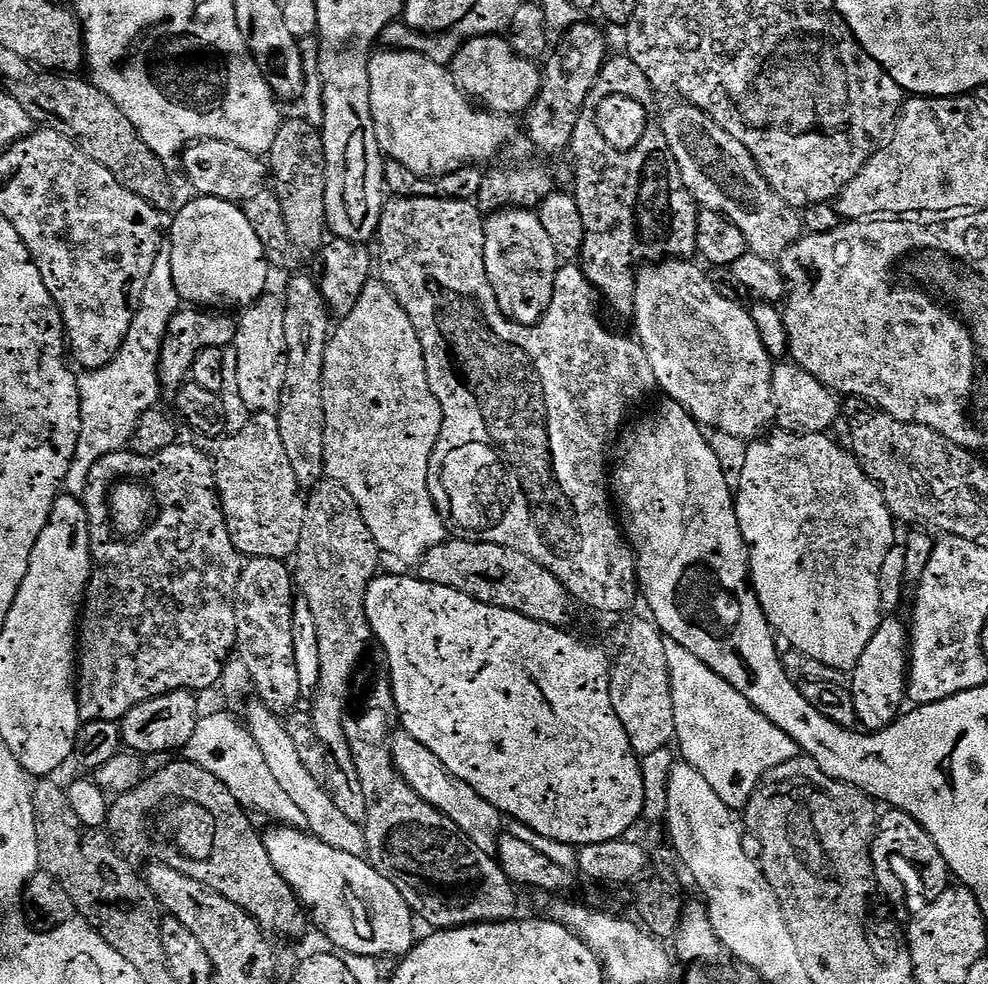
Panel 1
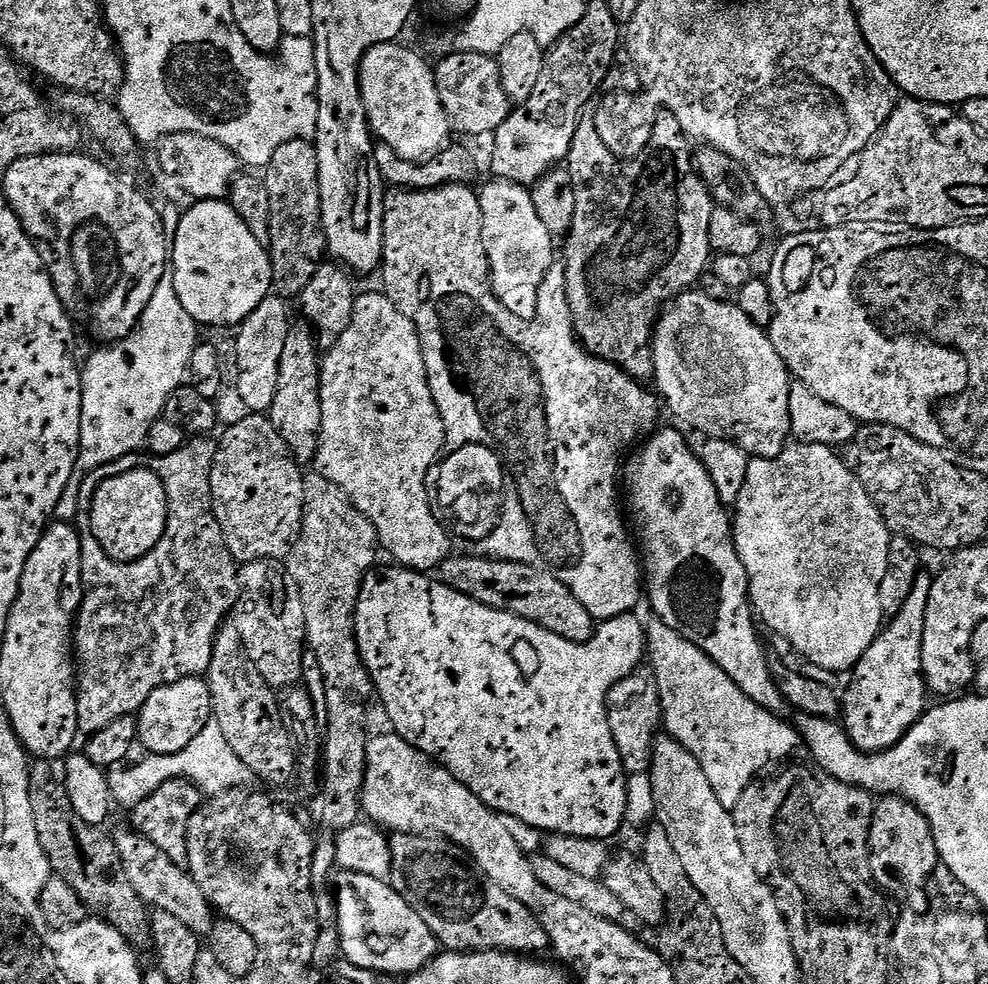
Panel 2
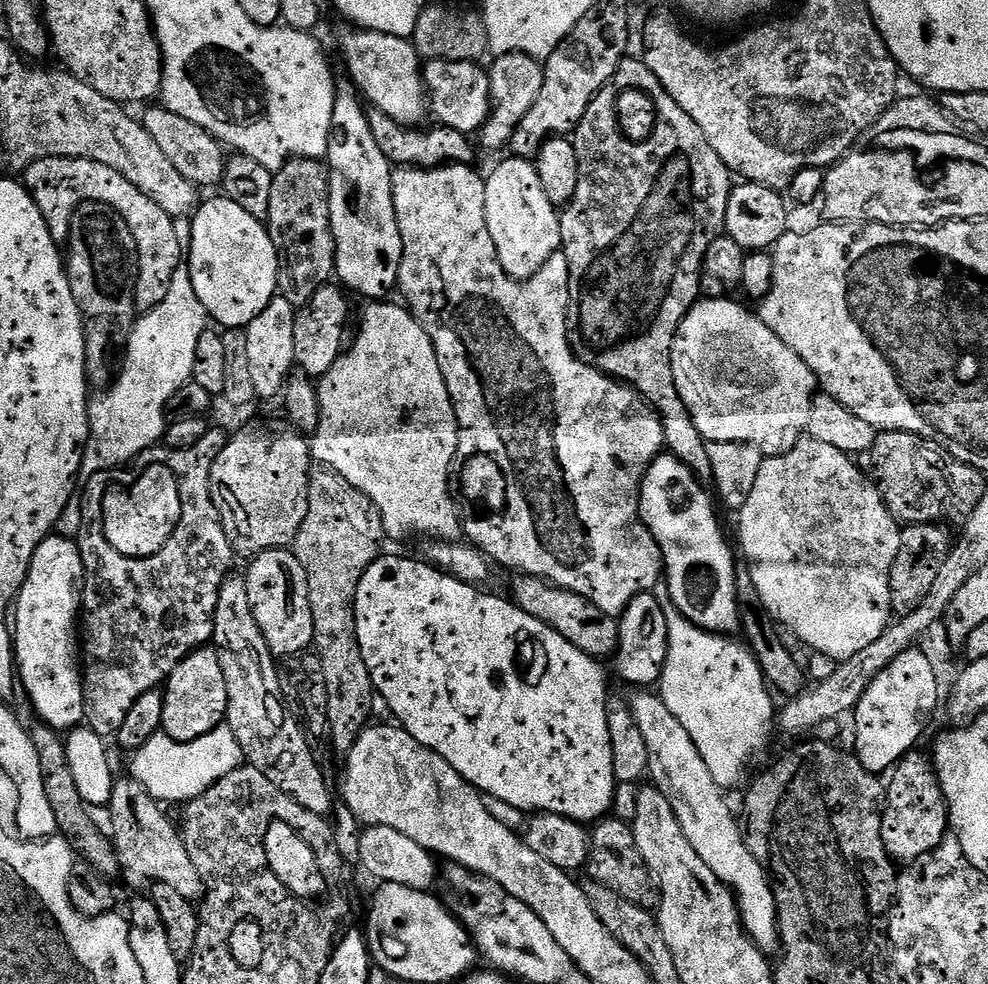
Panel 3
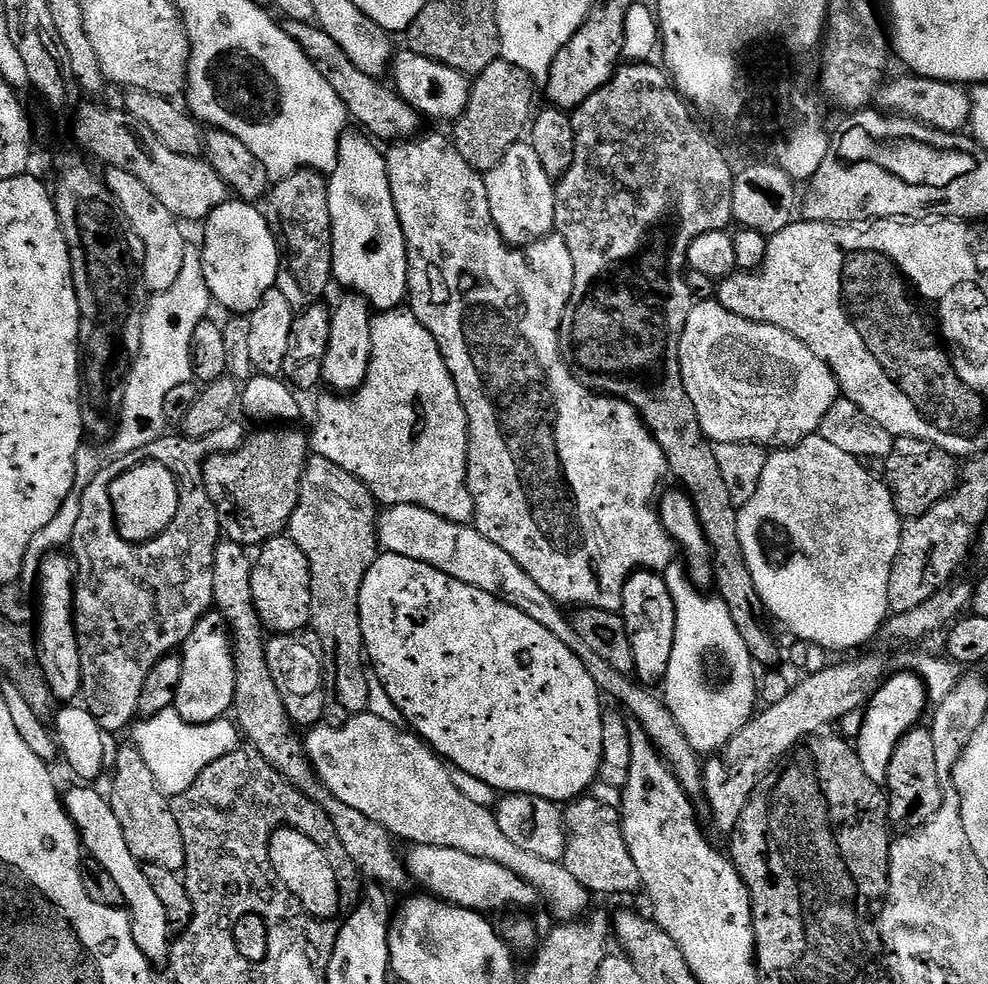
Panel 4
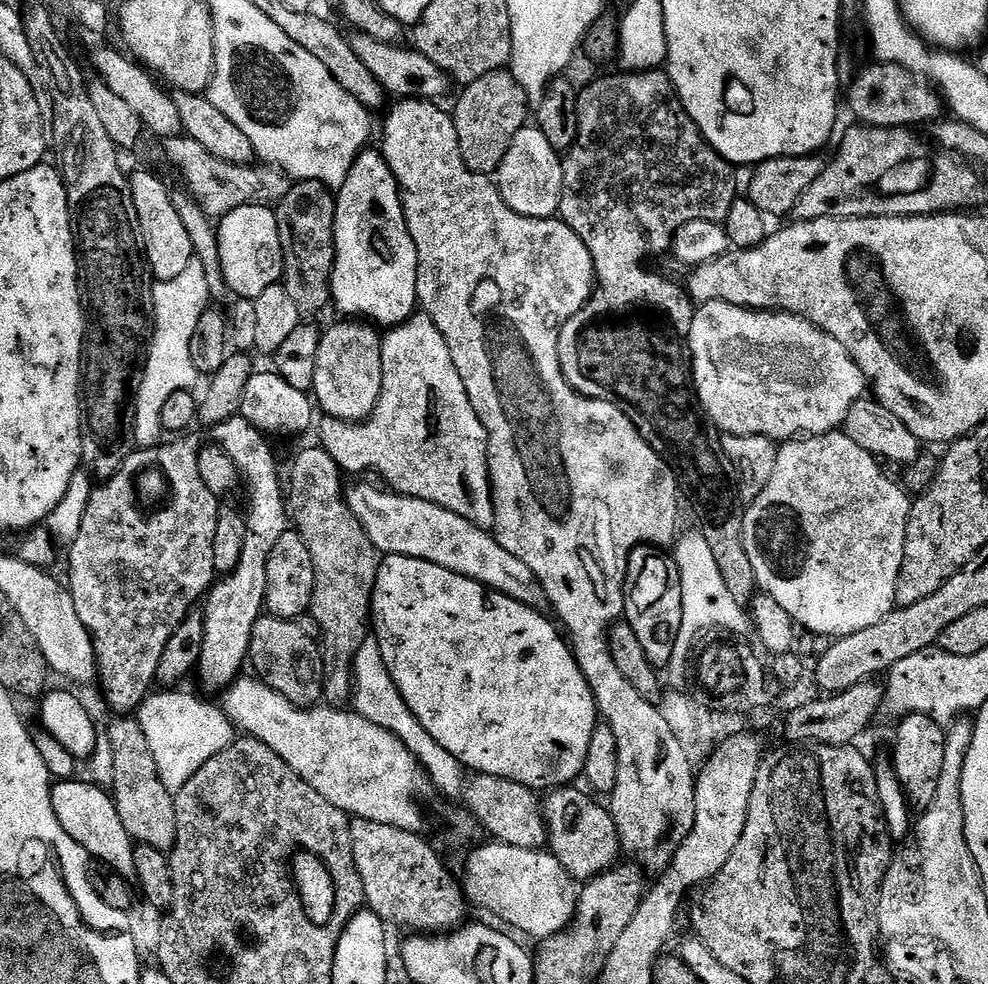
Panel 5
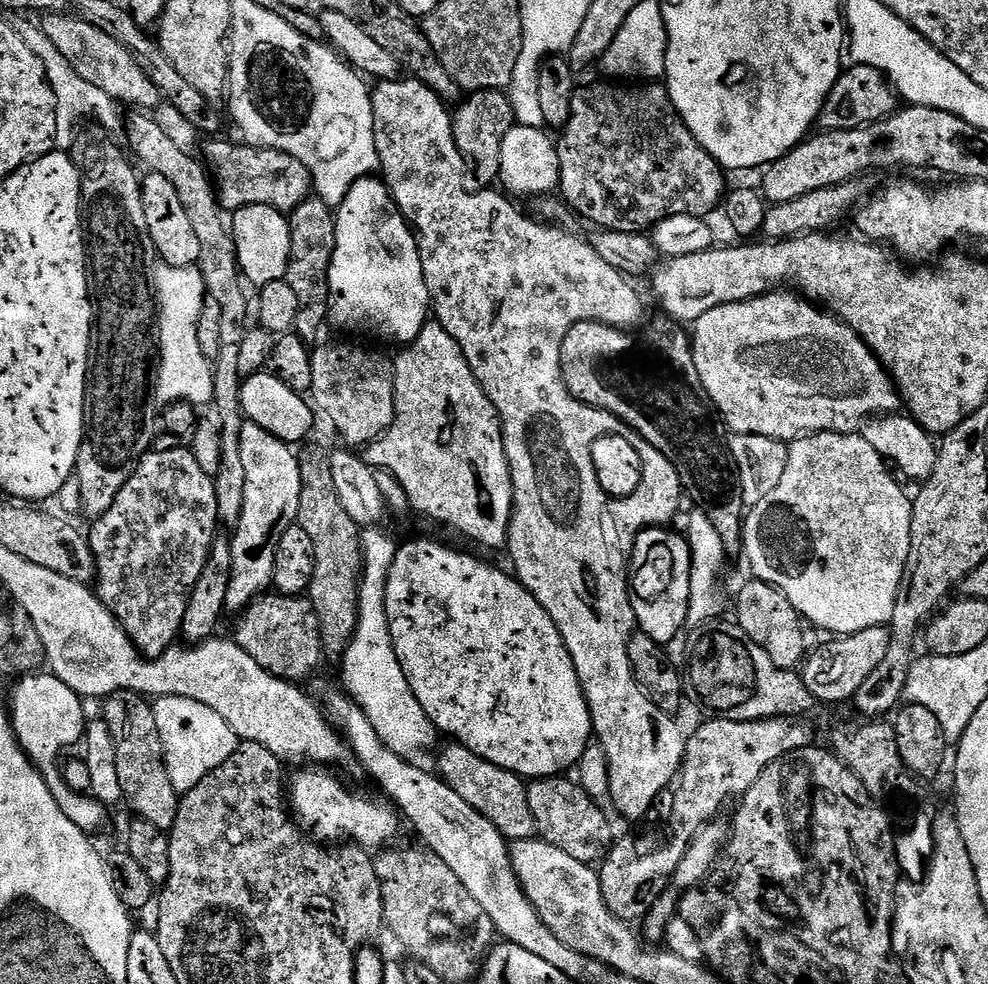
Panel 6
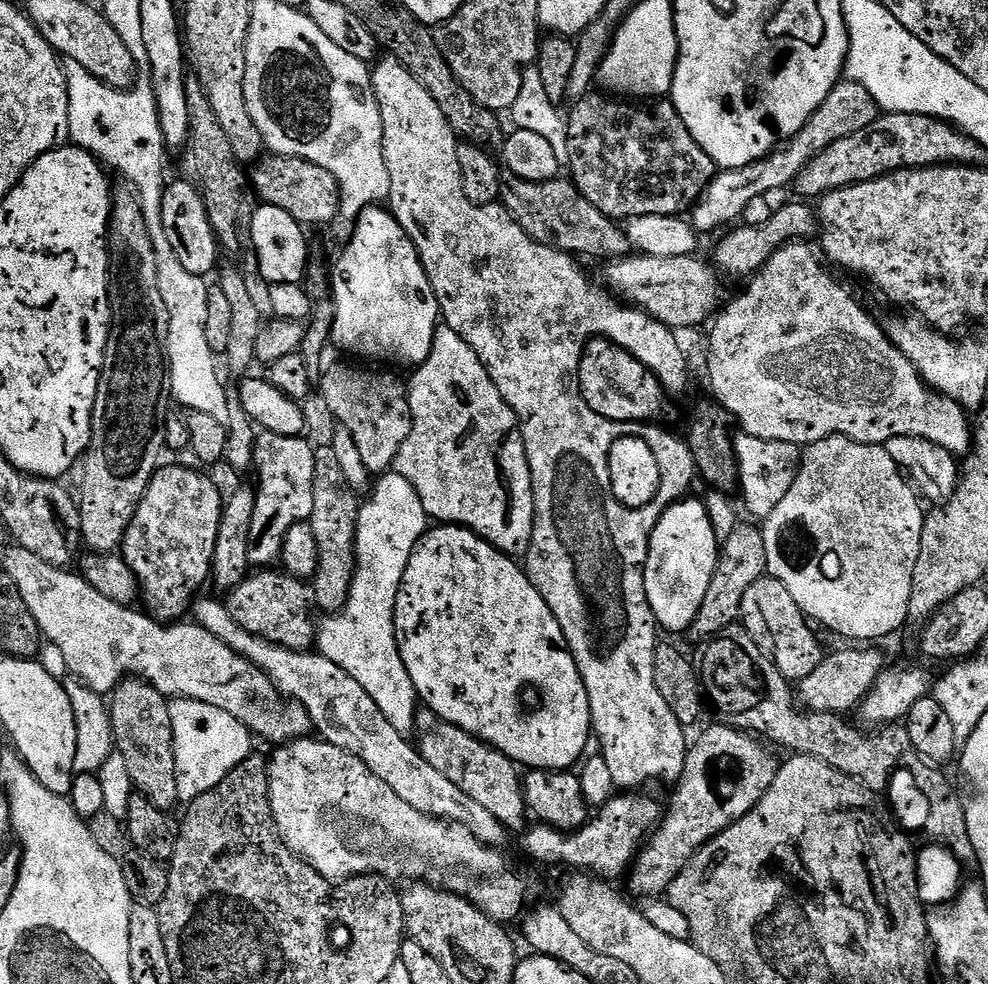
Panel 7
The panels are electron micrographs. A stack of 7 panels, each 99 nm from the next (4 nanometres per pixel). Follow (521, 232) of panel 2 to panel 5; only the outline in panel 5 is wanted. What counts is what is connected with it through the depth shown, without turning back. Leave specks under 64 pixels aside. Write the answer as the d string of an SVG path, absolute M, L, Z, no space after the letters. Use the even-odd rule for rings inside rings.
M525 126L515 135L506 158L500 163L500 171L495 173L494 183L500 189L500 196L518 214L526 218L538 218L539 220L553 219L559 213L560 199L563 194L563 159L559 152L548 142L543 132L536 126Z

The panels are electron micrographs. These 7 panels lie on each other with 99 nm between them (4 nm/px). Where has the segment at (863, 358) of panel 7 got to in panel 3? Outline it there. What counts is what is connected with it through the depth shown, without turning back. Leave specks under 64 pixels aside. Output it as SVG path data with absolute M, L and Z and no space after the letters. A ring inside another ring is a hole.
M700 298L688 309L670 341L674 386L705 441L751 444L764 454L789 452L805 435L808 412L804 409L804 395L814 388L813 374L802 358L761 322L755 311L747 312L730 299Z

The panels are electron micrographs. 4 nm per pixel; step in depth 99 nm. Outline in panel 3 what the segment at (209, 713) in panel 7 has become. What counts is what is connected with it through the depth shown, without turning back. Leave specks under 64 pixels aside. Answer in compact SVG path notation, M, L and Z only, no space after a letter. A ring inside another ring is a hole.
M218 726L210 734L190 742L178 742L163 734L154 735L131 758L131 779L137 780L157 802L178 806L198 798L223 776L245 763L238 738L234 738L226 726Z

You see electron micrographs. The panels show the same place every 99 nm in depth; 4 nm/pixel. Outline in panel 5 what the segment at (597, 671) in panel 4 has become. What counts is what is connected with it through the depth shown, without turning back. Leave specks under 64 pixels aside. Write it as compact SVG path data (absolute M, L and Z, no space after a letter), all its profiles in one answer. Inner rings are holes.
M356 484L346 492L349 510L356 515L377 552L422 558L446 566L446 570L454 570L474 582L485 584L487 588L506 594L537 612L549 611L548 595L534 570L530 570L522 558L514 558L514 554L499 544L489 529L474 526L466 522L466 518L442 506L434 506L434 502L401 496L391 490L383 491L379 492L372 484Z

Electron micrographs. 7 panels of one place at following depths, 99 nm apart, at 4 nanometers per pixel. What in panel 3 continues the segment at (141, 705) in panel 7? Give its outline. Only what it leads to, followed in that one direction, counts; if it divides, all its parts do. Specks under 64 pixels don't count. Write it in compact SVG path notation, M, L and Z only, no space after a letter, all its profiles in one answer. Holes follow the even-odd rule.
M125 778L113 783L112 797L106 806L106 812L112 819L110 839L116 849L119 867L141 876L145 882L166 883L188 901L199 901L205 891L202 878L190 860L181 829L176 824L176 828L172 825L171 818L163 810L165 811L137 780Z

